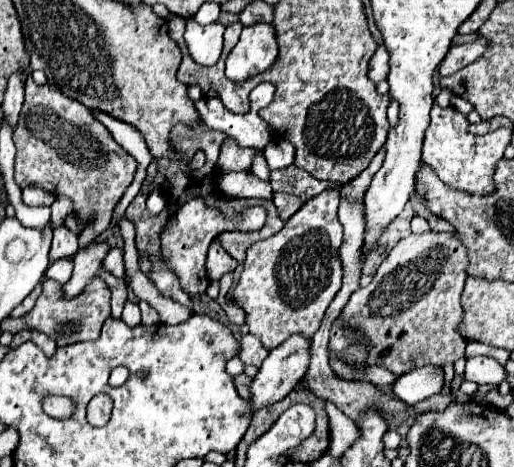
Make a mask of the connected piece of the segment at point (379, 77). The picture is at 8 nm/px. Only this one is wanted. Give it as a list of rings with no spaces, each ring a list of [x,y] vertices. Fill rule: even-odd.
[[[378,46],[378,50],[376,50],[376,54],[372,56],[372,60],[370,60],[370,72],[368,72],[368,76],[378,84],[378,82],[382,82],[382,80],[386,80],[386,60],[388,60],[390,56],[386,54],[386,48],[384,46]]]

